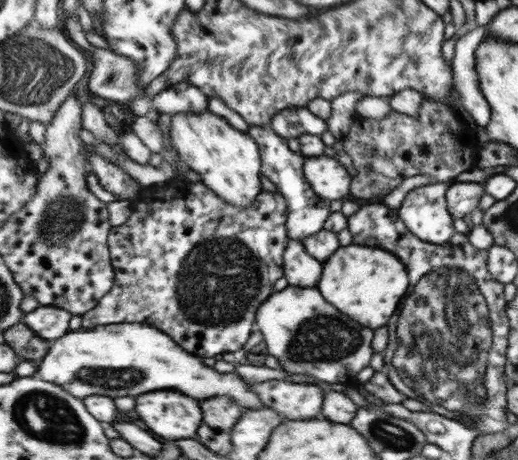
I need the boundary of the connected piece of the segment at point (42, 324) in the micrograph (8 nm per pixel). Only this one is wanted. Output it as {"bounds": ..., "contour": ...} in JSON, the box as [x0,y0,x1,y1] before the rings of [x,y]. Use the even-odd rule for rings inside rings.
{"bounds":[25,305,74,340],"contour":[[[42,305],[38,310],[25,315],[25,323],[29,324],[38,333],[38,336],[56,340],[71,331],[70,322],[74,315],[66,308]]]}

